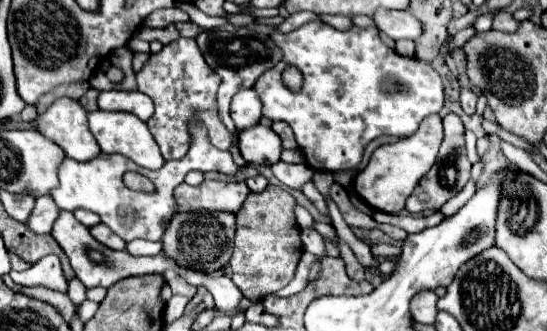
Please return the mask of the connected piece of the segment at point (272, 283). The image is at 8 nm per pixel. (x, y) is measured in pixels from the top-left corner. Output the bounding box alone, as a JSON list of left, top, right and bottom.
[230,185,302,295]

